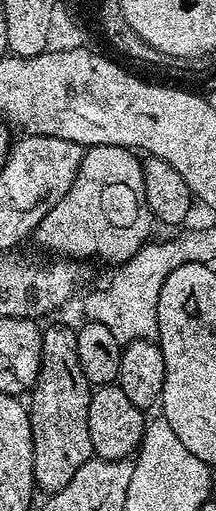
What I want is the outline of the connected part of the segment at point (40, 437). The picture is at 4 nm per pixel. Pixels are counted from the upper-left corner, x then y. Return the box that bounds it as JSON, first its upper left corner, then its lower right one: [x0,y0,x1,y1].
[29,325,93,495]

